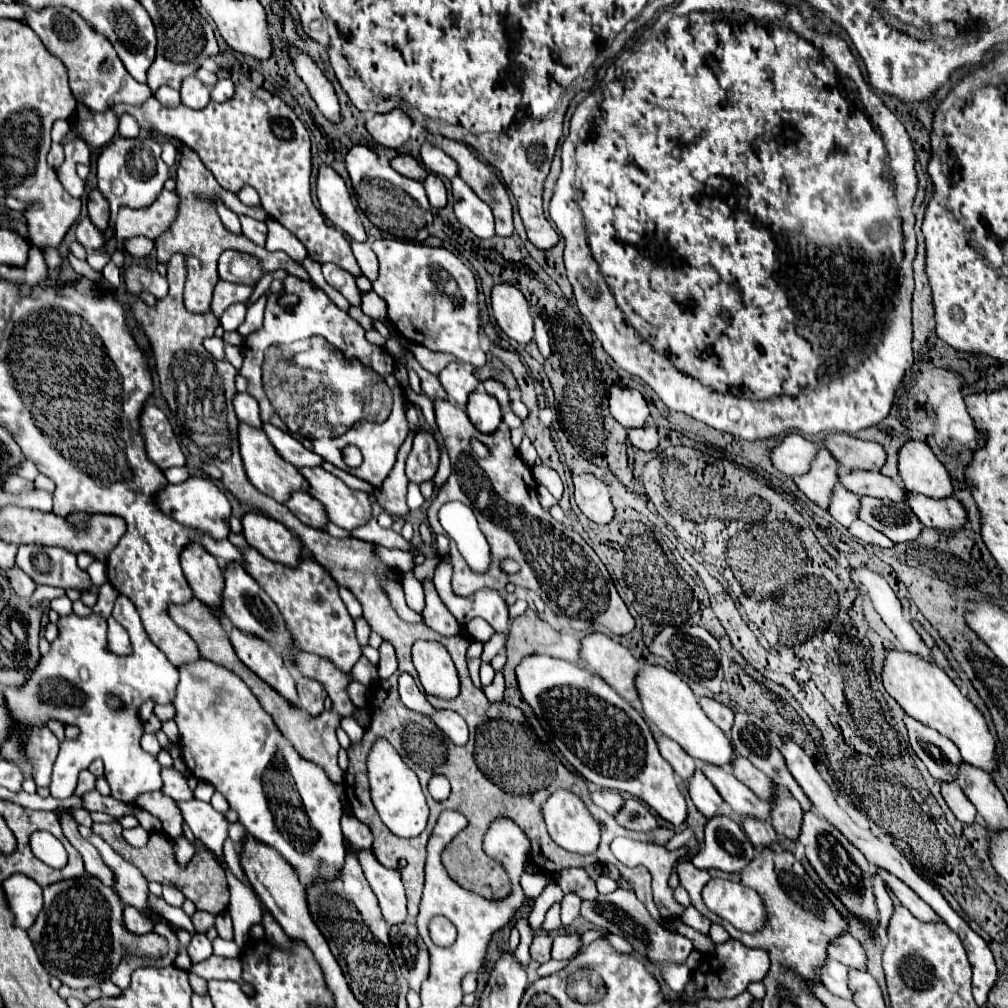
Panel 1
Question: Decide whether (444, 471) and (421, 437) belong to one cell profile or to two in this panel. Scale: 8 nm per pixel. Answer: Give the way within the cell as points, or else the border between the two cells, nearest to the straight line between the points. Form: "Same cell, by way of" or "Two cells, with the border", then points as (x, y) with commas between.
Two cells, with the border (431, 481), (434, 478), (434, 475), (437, 473), (439, 466), (439, 460), (441, 457), (440, 441)

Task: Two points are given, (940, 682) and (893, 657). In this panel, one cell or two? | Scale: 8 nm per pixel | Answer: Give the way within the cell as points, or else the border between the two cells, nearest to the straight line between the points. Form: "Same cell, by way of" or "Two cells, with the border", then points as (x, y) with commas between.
Same cell, by way of (918, 673)

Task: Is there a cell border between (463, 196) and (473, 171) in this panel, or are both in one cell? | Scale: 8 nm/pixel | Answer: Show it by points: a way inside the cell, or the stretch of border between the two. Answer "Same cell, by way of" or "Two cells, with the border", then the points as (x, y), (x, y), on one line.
Two cells, with the border (459, 176), (472, 187), (476, 195), (484, 203), (487, 203), (492, 208), (496, 234)

